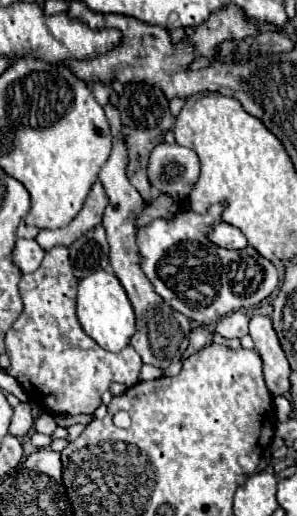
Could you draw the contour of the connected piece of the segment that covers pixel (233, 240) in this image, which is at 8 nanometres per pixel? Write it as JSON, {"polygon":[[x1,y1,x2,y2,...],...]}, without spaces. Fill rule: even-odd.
{"polygon":[[227,222,217,224,217,226,209,232,209,240,211,240,213,244,223,246,223,248,229,248,229,250,235,250,235,248,239,250,239,248,245,248,245,246,247,246,245,234,243,234,239,228,227,224]]}

